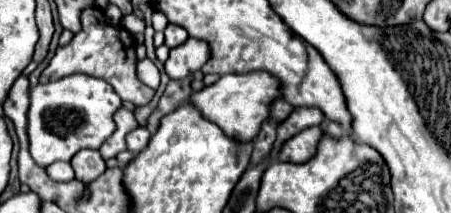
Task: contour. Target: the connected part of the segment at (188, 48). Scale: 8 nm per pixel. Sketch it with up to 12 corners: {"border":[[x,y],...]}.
{"border":[[189,37],[171,49],[165,71],[183,79],[209,57],[207,41]]}

